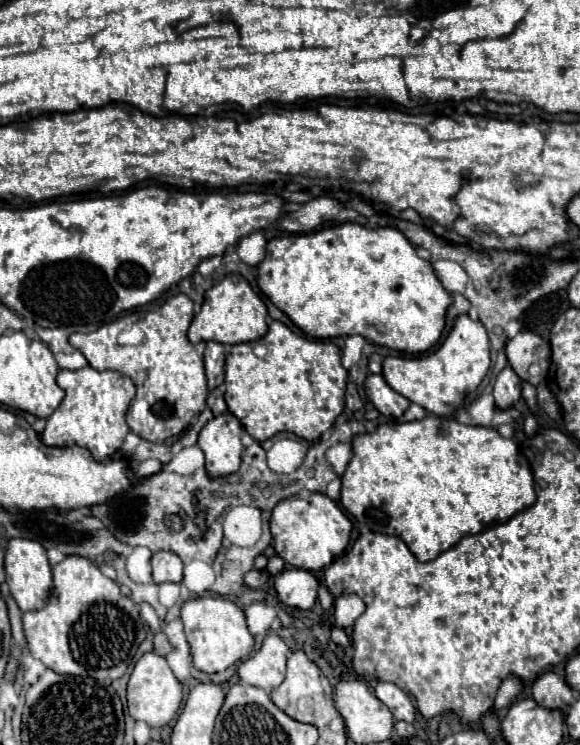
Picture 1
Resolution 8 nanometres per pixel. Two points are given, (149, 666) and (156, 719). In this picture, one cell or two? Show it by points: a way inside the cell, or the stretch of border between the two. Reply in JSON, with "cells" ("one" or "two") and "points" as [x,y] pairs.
{"cells":"one","points":[[154,703]]}

